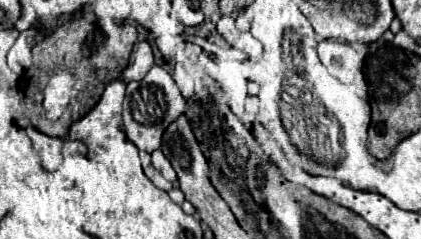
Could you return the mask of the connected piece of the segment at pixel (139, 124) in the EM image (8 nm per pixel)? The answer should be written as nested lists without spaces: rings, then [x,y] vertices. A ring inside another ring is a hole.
[[[153,66],[145,78],[137,82],[127,82],[127,98],[123,104],[123,126],[125,126],[125,136],[129,142],[133,142],[139,150],[151,154],[159,148],[161,136],[167,130],[167,126],[177,120],[185,112],[185,98],[181,96],[177,84],[173,82],[173,76],[161,68]]]

